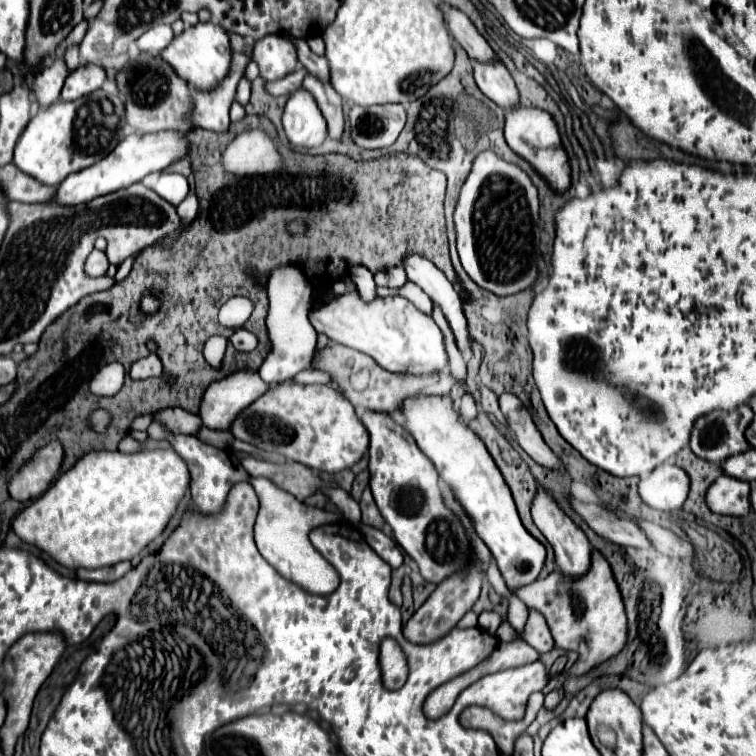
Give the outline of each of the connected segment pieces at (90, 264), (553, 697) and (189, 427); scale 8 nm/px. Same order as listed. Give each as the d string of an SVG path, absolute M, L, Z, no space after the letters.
M94 249L94 251L88 255L88 259L86 259L86 263L84 263L84 269L86 269L86 275L88 275L88 277L102 277L102 275L106 275L108 265L110 265L110 263L108 263L108 259L106 259L106 253Z
M561 686L545 695L544 707L548 710L552 710L560 703L563 697L564 697L564 689Z
M178 407L162 409L162 411L154 413L152 417L158 419L158 421L162 421L162 425L166 425L166 429L172 431L172 433L194 435L198 431L198 427L202 427L202 421L200 421L198 415L186 413L184 409L178 409Z

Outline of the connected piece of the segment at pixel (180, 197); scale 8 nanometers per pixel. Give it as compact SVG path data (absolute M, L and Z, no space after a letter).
M160 173L154 191L172 205L180 205L188 195L188 181L178 173Z

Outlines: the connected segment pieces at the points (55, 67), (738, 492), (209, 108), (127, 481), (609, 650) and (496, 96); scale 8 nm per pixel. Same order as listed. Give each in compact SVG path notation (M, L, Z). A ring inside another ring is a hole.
M56 59L52 65L44 67L34 79L34 93L40 107L48 107L60 97L60 89L68 75L68 67L64 59Z
M720 475L706 491L706 505L718 515L742 517L750 511L750 485L746 481Z
M238 53L232 57L232 69L228 77L212 91L192 91L194 93L194 111L192 111L192 123L194 127L210 129L216 133L224 133L230 127L228 109L236 95L236 85L240 77L244 75L244 69L248 65L248 57Z
M154 449L124 455L120 451L94 451L80 457L76 465L60 475L58 481L42 497L28 505L14 519L12 529L22 541L48 553L58 565L66 569L76 571L78 567L110 567L120 561L130 561L164 531L188 485L188 467L172 449Z
M592 549L592 561L586 575L566 577L562 571L554 569L546 579L538 579L534 585L514 591L514 595L546 617L552 637L556 639L556 647L578 653L576 663L572 669L564 671L564 677L580 677L588 673L600 663L616 657L626 645L628 621L622 593L610 563L596 549Z
M472 61L472 65L474 79L488 99L492 99L502 109L520 107L518 87L504 65L478 65L478 61Z

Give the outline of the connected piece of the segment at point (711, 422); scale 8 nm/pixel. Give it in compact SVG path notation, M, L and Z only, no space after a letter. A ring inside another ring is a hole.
M740 405L734 411L710 411L698 417L690 433L692 451L712 463L722 463L726 457L746 451L744 431L752 417L754 413L748 405Z

